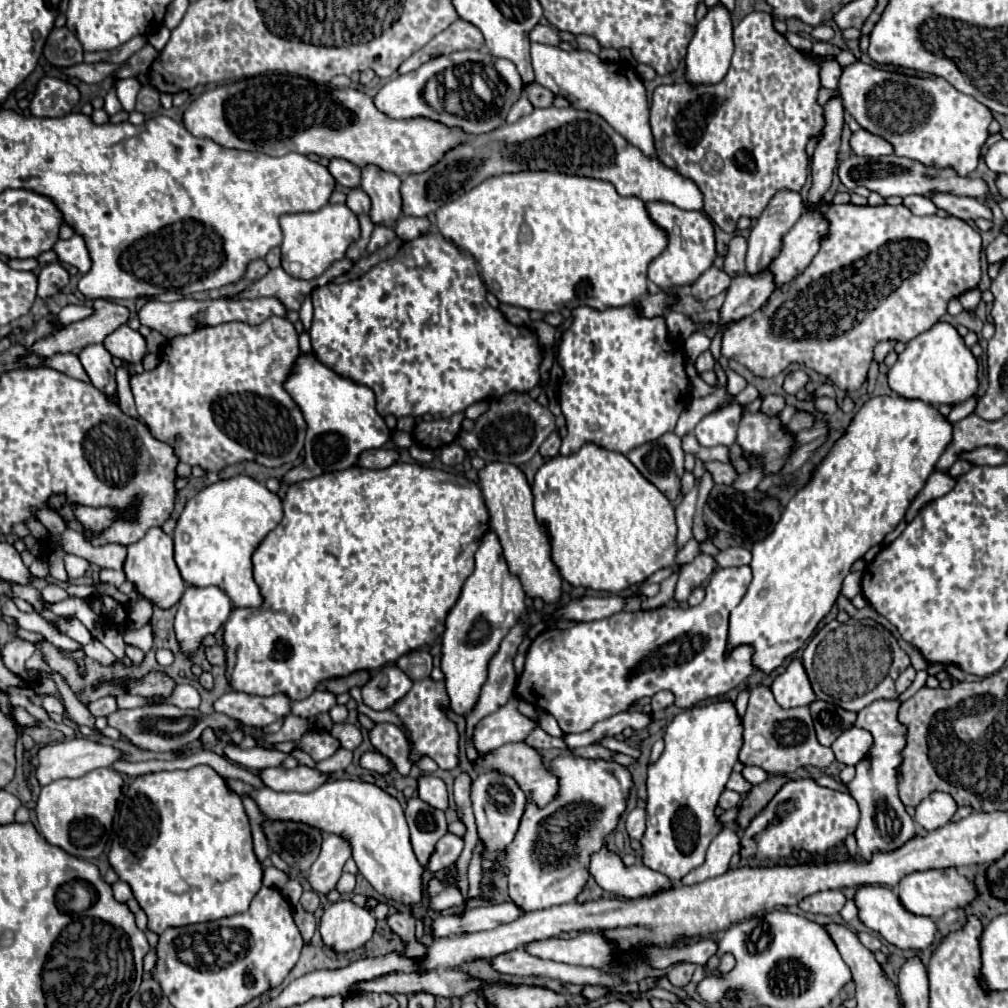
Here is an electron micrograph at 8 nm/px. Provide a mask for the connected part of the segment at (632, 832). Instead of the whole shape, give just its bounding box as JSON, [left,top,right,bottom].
[625,807,645,841]

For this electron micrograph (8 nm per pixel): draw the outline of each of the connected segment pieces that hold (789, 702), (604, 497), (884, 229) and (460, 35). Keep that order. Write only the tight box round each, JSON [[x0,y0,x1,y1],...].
[[771,659,815,709],[533,443,675,593],[721,203,983,393],[399,19,483,73]]

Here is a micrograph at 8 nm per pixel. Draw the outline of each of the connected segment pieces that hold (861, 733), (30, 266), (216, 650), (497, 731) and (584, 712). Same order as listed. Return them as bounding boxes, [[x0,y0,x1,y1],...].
[[831,725,873,765],[5,259,37,271],[205,645,225,665],[473,697,537,753],[515,565,753,733]]

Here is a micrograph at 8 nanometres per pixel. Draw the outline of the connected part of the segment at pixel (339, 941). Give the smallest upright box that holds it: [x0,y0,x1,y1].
[319,901,375,953]

